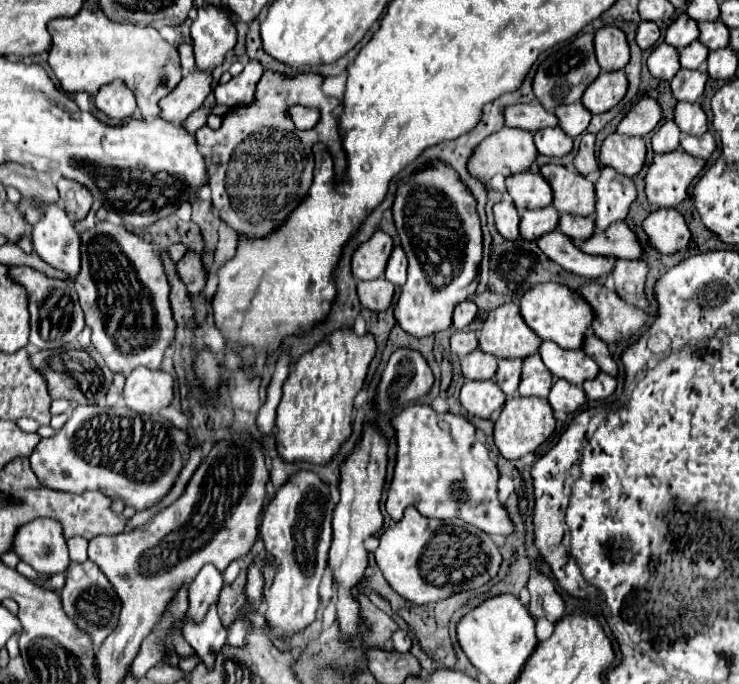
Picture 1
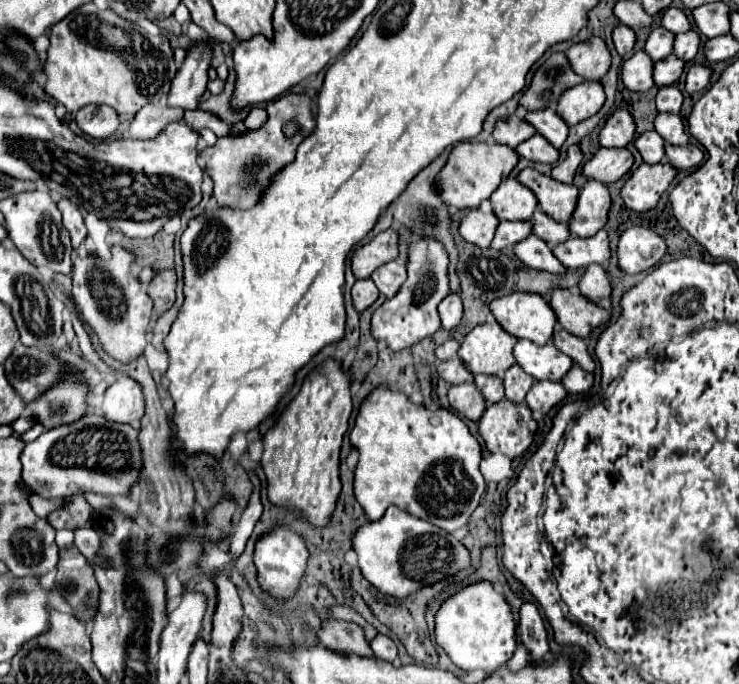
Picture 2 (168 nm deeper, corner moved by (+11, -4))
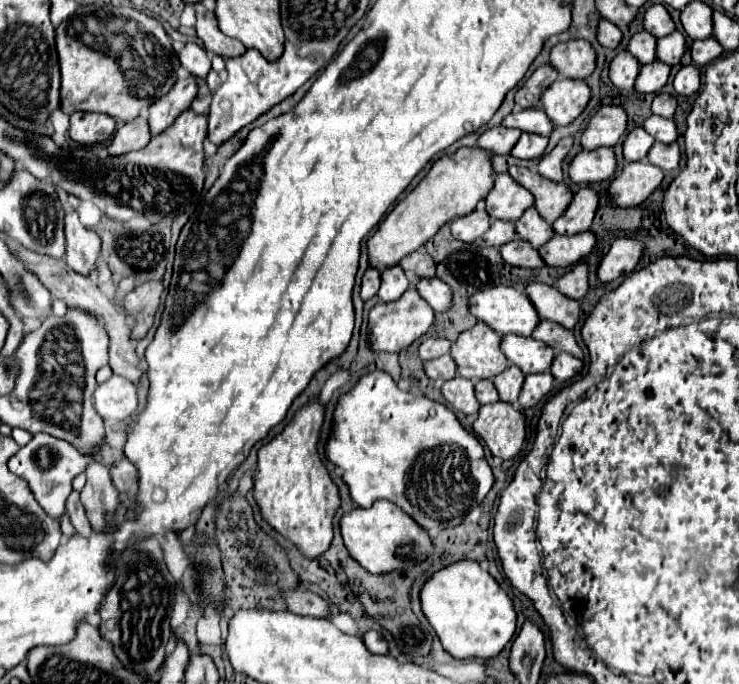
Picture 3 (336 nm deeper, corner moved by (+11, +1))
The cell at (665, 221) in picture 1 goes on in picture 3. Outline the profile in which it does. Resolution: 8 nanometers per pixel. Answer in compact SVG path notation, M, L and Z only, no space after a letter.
M617 238L599 264L599 280L611 282L625 274L631 274L643 256L643 250L645 246L637 238Z

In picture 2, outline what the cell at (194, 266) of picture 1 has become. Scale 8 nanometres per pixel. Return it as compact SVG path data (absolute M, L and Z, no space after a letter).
M175 271L157 273L147 287L147 295L153 299L155 317L163 315L175 303Z

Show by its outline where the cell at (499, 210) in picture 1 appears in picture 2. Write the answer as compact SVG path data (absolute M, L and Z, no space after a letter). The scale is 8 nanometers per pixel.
M485 199L480 203L479 209L469 211L469 215L465 219L461 219L457 231L465 241L485 249L491 245L493 229L497 229L497 225L499 223L493 217L491 202L489 199Z

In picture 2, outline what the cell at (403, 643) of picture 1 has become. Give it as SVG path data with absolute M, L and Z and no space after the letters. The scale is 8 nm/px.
M377 635L373 641L371 641L371 649L373 649L373 655L377 659L385 659L385 661L393 661L397 657L397 647L395 643L387 637L387 635Z

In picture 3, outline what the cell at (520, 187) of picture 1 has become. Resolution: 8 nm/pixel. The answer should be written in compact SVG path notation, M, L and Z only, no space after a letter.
M497 174L495 186L485 198L487 212L493 220L515 222L523 212L533 206L533 194L527 188L521 188L509 174Z

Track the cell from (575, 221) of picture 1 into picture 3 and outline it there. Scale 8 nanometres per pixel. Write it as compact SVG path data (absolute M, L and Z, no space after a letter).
M533 206L527 208L525 214L515 222L515 230L523 240L531 242L533 248L541 248L541 244L549 242L555 236L553 226L549 222L541 220L539 212Z

